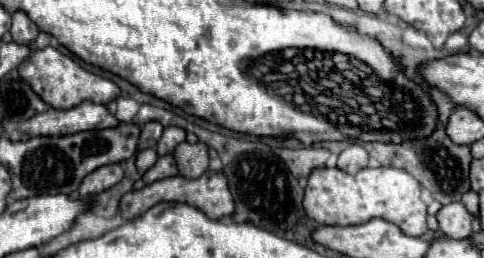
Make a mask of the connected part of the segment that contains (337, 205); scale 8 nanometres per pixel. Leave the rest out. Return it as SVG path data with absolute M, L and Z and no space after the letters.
M323 167L313 169L307 177L305 197L303 197L303 209L309 219L315 219L319 225L363 225L369 219L381 217L389 223L399 225L399 229L411 237L419 237L427 233L427 205L421 201L421 185L411 177L407 171L395 169L395 167L379 167L379 169L361 169L355 175L345 173L339 167Z

